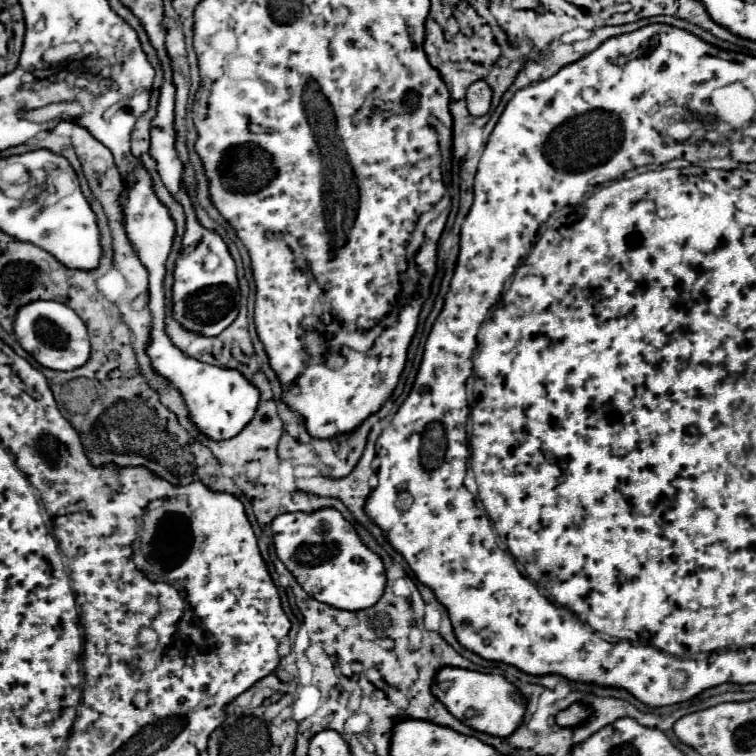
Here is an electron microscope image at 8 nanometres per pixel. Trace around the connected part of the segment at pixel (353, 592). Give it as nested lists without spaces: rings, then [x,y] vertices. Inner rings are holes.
[[[336,508],[280,514],[272,522],[272,530],[278,558],[308,596],[350,612],[366,610],[380,600],[386,586],[384,562],[360,540],[354,526]]]

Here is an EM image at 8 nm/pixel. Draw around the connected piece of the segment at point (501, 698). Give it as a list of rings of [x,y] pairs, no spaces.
[[[442,668],[434,678],[434,696],[450,710],[450,714],[454,714],[460,722],[466,722],[466,726],[500,738],[516,732],[526,712],[526,698],[520,694],[518,702],[518,688],[504,676],[464,668]]]

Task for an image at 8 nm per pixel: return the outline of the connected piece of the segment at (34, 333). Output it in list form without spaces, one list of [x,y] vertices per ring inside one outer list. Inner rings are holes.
[[[32,302],[18,310],[14,324],[14,334],[26,352],[30,352],[42,366],[52,370],[74,370],[88,362],[90,358],[90,338],[82,318],[60,302]]]

